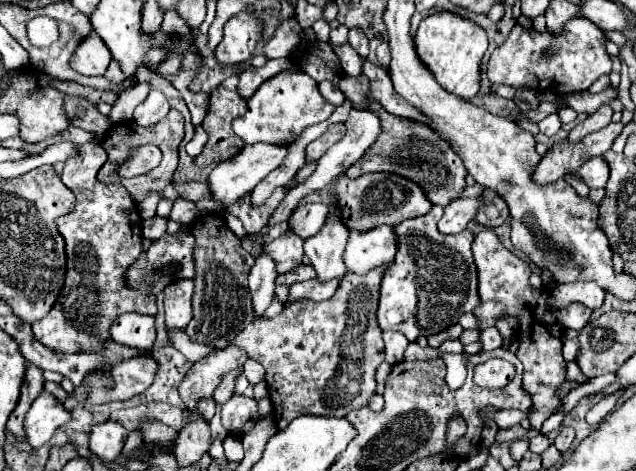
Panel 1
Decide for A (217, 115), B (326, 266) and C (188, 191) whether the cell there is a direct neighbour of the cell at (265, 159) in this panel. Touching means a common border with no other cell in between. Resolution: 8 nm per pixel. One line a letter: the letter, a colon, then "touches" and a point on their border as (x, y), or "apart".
A: touches (231, 156)
B: apart
C: touches (208, 190)

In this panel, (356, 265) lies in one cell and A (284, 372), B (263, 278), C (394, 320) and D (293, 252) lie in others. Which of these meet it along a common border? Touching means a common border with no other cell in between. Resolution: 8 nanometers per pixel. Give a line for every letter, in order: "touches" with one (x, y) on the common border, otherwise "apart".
A: touches (368, 271)
B: apart
C: touches (396, 243)
D: apart

